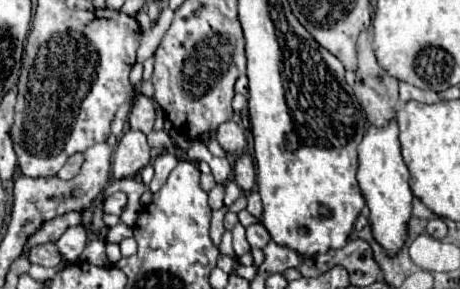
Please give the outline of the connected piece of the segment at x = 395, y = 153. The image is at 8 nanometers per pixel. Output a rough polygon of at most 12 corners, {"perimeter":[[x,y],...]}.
{"perimeter":[[370,125],[358,183],[374,237],[406,239],[412,199],[398,125]]}

